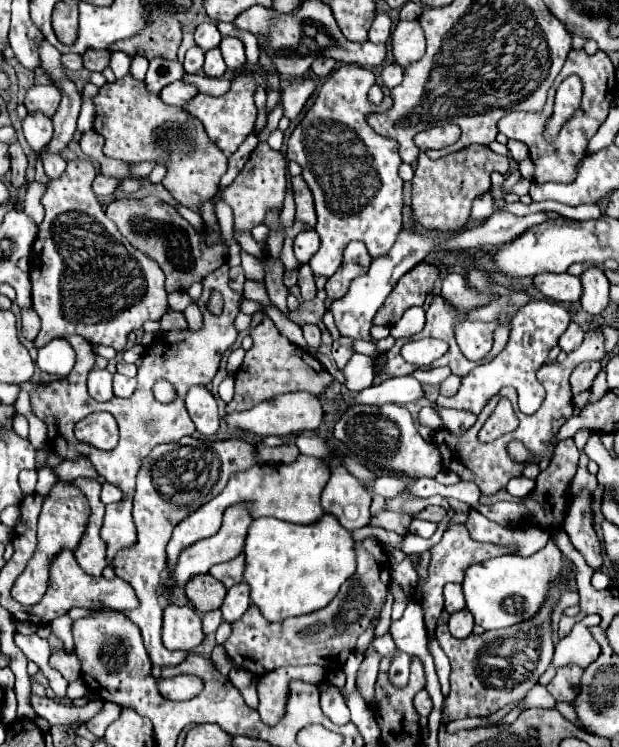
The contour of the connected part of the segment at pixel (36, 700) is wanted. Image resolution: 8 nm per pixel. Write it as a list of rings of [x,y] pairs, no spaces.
[[[31,696],[31,704],[37,716],[45,718],[51,726],[71,724],[71,722],[89,722],[99,712],[99,708],[103,708],[101,700],[91,700],[87,706],[75,708],[75,706],[69,706],[51,698],[39,698],[39,696]]]

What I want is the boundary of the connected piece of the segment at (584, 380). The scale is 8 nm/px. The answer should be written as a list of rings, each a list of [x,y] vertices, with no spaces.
[[[583,362],[583,364],[579,364],[571,374],[573,394],[579,394],[581,390],[591,388],[591,382],[597,376],[599,370],[601,370],[601,362]]]

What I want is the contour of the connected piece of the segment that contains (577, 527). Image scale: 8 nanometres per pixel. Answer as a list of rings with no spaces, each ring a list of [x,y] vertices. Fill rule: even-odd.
[[[583,490],[573,498],[563,530],[591,568],[599,568],[603,564],[601,542],[593,530],[593,494],[589,490]]]

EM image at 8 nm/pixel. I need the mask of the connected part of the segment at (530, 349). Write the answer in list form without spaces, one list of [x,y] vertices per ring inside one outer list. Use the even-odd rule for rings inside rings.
[[[531,300],[527,302],[517,314],[511,316],[511,320],[507,320],[507,328],[509,328],[509,342],[505,346],[503,352],[499,352],[489,364],[481,364],[475,370],[471,370],[463,382],[461,388],[455,396],[439,396],[437,398],[437,406],[445,406],[445,408],[457,408],[457,410],[471,410],[475,414],[479,414],[483,410],[483,406],[487,404],[487,398],[495,396],[503,386],[513,386],[515,390],[519,390],[519,406],[523,414],[533,414],[539,410],[539,406],[543,404],[545,398],[545,388],[539,384],[539,380],[535,378],[537,370],[547,362],[547,354],[553,346],[557,346],[561,334],[567,330],[571,318],[569,312],[559,306],[559,304],[551,304],[547,300]]]

